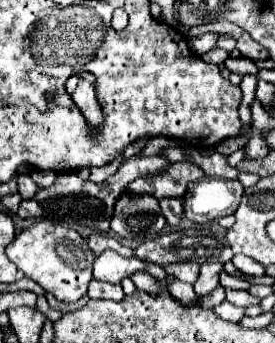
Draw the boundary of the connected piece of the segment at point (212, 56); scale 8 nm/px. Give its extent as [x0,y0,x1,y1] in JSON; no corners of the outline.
[200,49,229,65]

